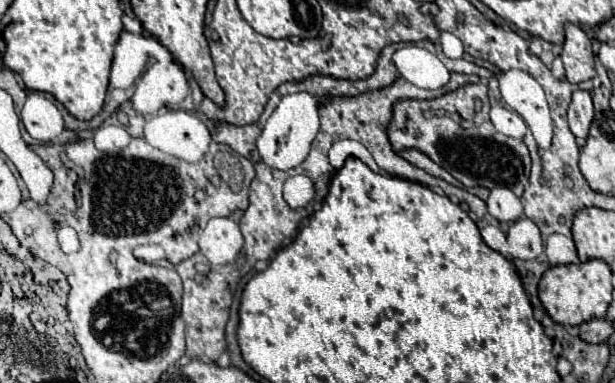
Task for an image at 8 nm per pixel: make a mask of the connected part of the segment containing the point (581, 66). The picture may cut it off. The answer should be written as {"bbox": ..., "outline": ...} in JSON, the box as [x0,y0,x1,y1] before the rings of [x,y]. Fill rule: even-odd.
{"bbox":[560,25,594,83],"outline":[[[566,25],[566,41],[562,45],[560,59],[564,63],[566,79],[570,83],[582,83],[594,77],[592,41],[578,25]]]}

